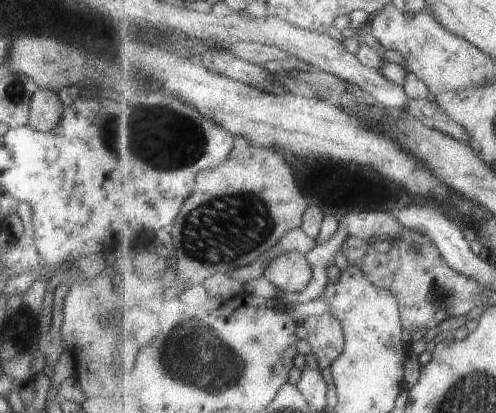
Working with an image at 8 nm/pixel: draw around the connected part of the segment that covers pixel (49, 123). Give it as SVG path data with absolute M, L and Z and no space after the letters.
M39 89L33 96L29 105L29 118L27 126L38 132L54 128L64 110L58 93L48 89Z

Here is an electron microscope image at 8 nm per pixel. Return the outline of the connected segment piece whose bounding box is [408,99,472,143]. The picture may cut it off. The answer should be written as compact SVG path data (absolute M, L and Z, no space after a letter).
M411 99L408 102L408 111L412 116L418 116L418 120L422 120L424 124L442 130L442 132L456 138L456 140L466 141L467 143L472 140L472 134L468 132L468 128L452 118L448 112L444 112L444 108L437 101Z

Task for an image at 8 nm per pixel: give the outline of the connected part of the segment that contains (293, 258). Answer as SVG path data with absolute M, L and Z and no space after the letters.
M288 251L271 261L264 276L276 288L300 294L313 283L314 268L306 254Z

